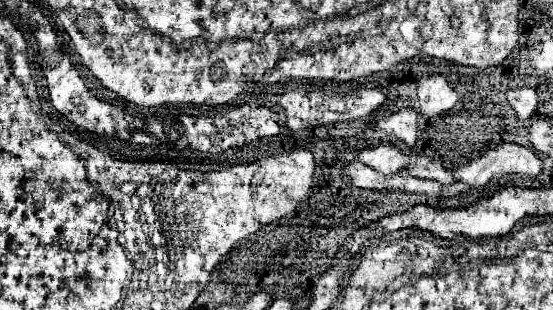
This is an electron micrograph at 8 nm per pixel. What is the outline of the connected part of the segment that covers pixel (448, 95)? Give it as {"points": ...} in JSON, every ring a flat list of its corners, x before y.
{"points":[[426,75,418,79,418,101,420,113,434,117,450,111,458,103,458,93,450,87,444,75]]}

